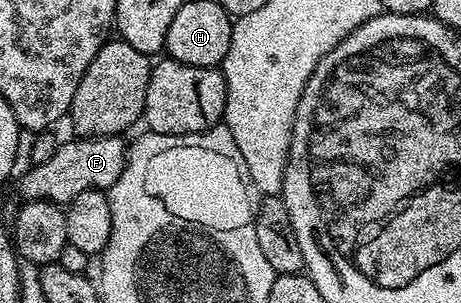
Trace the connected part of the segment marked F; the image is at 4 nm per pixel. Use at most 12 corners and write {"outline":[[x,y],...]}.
{"outline":[[122,136],[59,143],[18,180],[23,201],[63,206],[109,190],[126,165]]}

